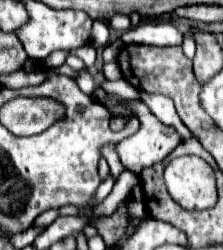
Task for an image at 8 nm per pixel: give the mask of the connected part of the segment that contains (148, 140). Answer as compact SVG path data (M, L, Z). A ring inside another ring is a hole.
M136 101L130 103L130 107L136 111L140 119L140 129L136 135L120 141L116 145L116 151L124 169L140 175L142 169L166 159L166 155L172 153L182 139L172 127L158 123L158 119L144 103Z

